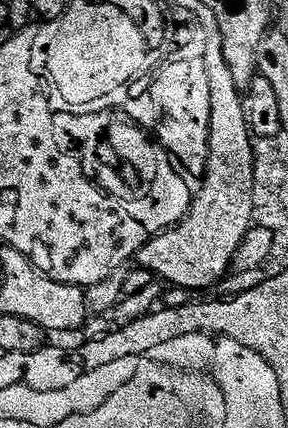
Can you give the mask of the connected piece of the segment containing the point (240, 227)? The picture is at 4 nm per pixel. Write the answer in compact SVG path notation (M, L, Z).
M232 79L212 80L212 115L210 116L210 153L205 157L207 161L207 174L210 176L205 193L197 202L189 221L182 225L182 229L169 233L161 240L145 243L139 250L136 261L139 266L150 269L154 275L163 277L163 282L171 281L171 286L180 288L200 288L209 290L231 272L234 256L246 233L255 224L253 203L253 169L255 166L254 153L248 149L230 149L230 135L238 137L240 145L247 145L252 140L250 124L246 122L246 102L240 96L240 86Z

